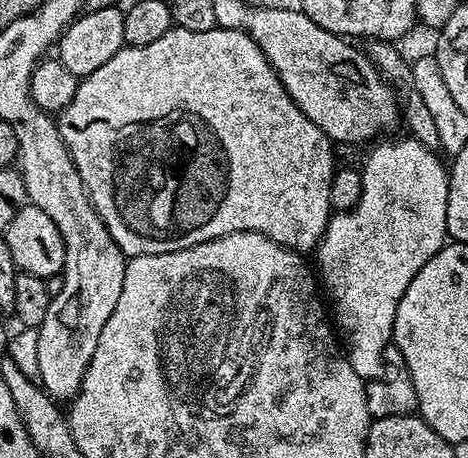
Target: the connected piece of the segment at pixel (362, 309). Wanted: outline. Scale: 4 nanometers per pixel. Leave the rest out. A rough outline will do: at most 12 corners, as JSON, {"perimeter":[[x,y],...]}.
{"perimeter":[[372,145],[313,254],[353,372],[448,241],[449,170]]}

